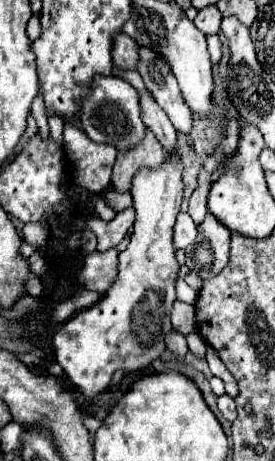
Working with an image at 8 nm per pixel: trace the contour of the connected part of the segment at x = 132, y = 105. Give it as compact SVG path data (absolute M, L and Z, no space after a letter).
M102 77L94 79L92 93L82 101L80 123L86 135L96 143L112 145L118 151L128 151L134 145L140 145L146 135L146 125L140 115L140 97L138 91L120 77Z

